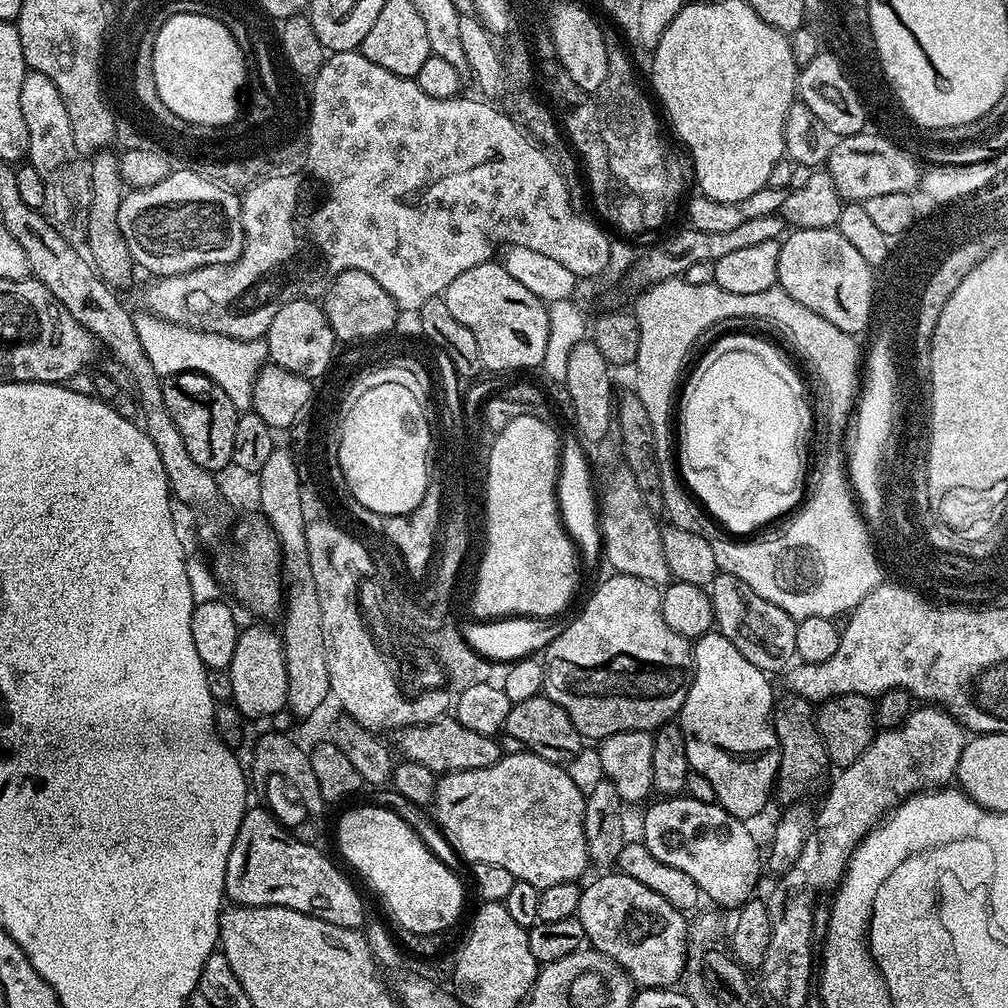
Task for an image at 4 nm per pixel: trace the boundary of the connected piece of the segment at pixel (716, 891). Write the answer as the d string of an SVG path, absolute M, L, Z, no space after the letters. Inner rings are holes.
M689 796L665 797L646 812L642 824L642 843L658 861L689 875L707 899L710 897L722 906L735 909L751 899L760 876L760 850L745 824L741 817L729 814L717 803L700 802Z

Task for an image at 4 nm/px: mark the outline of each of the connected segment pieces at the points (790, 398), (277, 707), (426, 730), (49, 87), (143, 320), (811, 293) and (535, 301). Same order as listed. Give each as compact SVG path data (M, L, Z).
M724 336L713 346L712 352L706 353L697 362L696 369L692 373L691 371L687 373L682 384L682 391L678 396L678 471L689 489L701 487L700 479L708 471L728 472L728 485L725 486L724 492L728 495L726 511L732 523L732 529L738 534L752 534L787 517L801 503L805 495L806 465L809 463L808 439L812 436L812 408L808 405L808 396L804 393L804 384L800 381L799 374L788 365L787 358L770 341L759 340L756 336Z
M252 622L247 626L241 627L238 646L234 646L234 658L230 666L226 669L228 684L232 687L232 700L236 703L236 708L248 720L264 720L267 716L276 716L281 711L285 711L288 703L286 694L286 654L284 653L284 642L279 631L267 628L267 623Z
M441 718L432 721L430 724L413 724L410 728L399 729L396 744L400 747L400 756L410 762L418 762L418 766L426 766L430 771L437 774L447 774L450 772L465 772L466 770L478 770L491 764L497 764L502 755L499 739L478 734L475 730L466 730L462 722L454 718Z
M25 71L22 82L22 118L26 118L28 131L27 163L38 170L46 186L46 202L43 211L62 238L83 258L91 261L87 245L88 208L91 206L91 174L85 157L74 146L74 130L70 130L70 114L66 114L66 102L58 94L58 86L41 72Z
M143 315L135 317L136 333L142 342L142 350L146 350L146 358L150 358L150 366L154 366L161 377L173 376L175 372L200 372L222 386L222 390L226 390L226 398L230 398L238 410L251 409L253 383L269 359L267 339L235 340L188 328L184 324L172 324L160 316Z
M835 227L797 228L789 231L787 235L783 237L780 245L780 253L778 254L778 284L779 287L786 290L786 294L790 294L790 298L802 302L802 306L810 306L810 310L814 310L814 314L822 314L822 318L826 318L826 322L834 322L834 326L838 326L838 330L860 334L860 331L862 331L864 327L867 329L869 325L873 323L874 297L878 292L878 284L874 279L873 265L868 264L866 258L862 258L862 254L858 254L858 250L854 250L854 246L850 246L850 242L846 242L846 238L842 238L842 234Z
M503 263L479 264L466 270L466 274L458 274L442 295L446 306L450 306L450 314L474 334L478 354L482 354L482 362L489 373L541 367L550 335L549 305L530 294L511 274L506 274Z

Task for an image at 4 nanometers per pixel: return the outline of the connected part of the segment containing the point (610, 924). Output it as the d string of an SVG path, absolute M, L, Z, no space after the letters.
M612 870L609 876L600 876L593 884L585 883L580 893L575 919L582 922L587 943L595 951L609 956L632 979L633 985L641 989L671 989L675 985L672 983L685 975L684 963L688 960L688 948L690 949L690 924L685 913L670 906L670 902L666 902L662 894L654 894L650 886L642 886L642 882L624 875L623 872Z

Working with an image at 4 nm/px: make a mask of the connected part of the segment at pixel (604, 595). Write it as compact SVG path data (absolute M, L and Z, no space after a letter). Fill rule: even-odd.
M633 576L609 577L597 586L584 609L565 623L558 638L550 641L542 652L543 695L568 711L581 737L588 742L599 742L619 732L655 730L679 717L694 675L693 645L689 637L666 626L666 618L662 618L661 589Z

